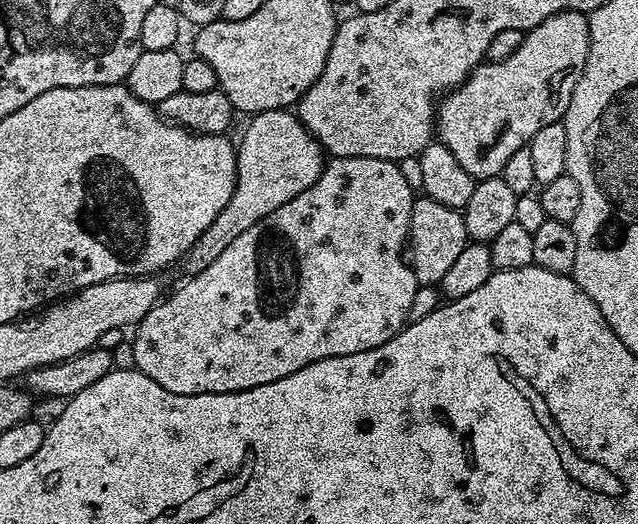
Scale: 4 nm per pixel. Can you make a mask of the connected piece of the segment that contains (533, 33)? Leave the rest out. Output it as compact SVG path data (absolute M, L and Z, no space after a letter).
M559 12L538 26L529 28L524 33L522 46L518 46L510 58L502 58L502 62L493 64L482 62L457 88L451 89L439 101L434 121L439 143L445 144L454 158L458 158L462 167L477 180L500 176L506 161L516 151L527 148L542 126L563 121L574 86L586 66L589 50L590 26L588 16L583 12Z

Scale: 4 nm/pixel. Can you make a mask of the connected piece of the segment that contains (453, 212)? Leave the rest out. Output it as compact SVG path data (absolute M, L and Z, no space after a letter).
M423 194L413 199L408 244L410 245L410 263L412 272L416 275L417 285L439 285L440 280L446 278L450 266L454 266L458 254L462 254L462 250L469 243L464 213L461 209L442 206L442 202L434 202L434 198Z

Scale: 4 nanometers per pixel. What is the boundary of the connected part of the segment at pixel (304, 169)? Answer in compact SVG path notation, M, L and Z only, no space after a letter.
M283 108L266 110L255 113L249 120L252 121L236 148L234 194L184 257L182 268L188 276L196 276L206 270L206 266L211 266L218 259L218 254L222 254L222 250L238 238L238 234L262 222L266 214L274 214L278 206L286 206L290 198L298 198L302 190L310 190L324 169L326 153L295 111Z

